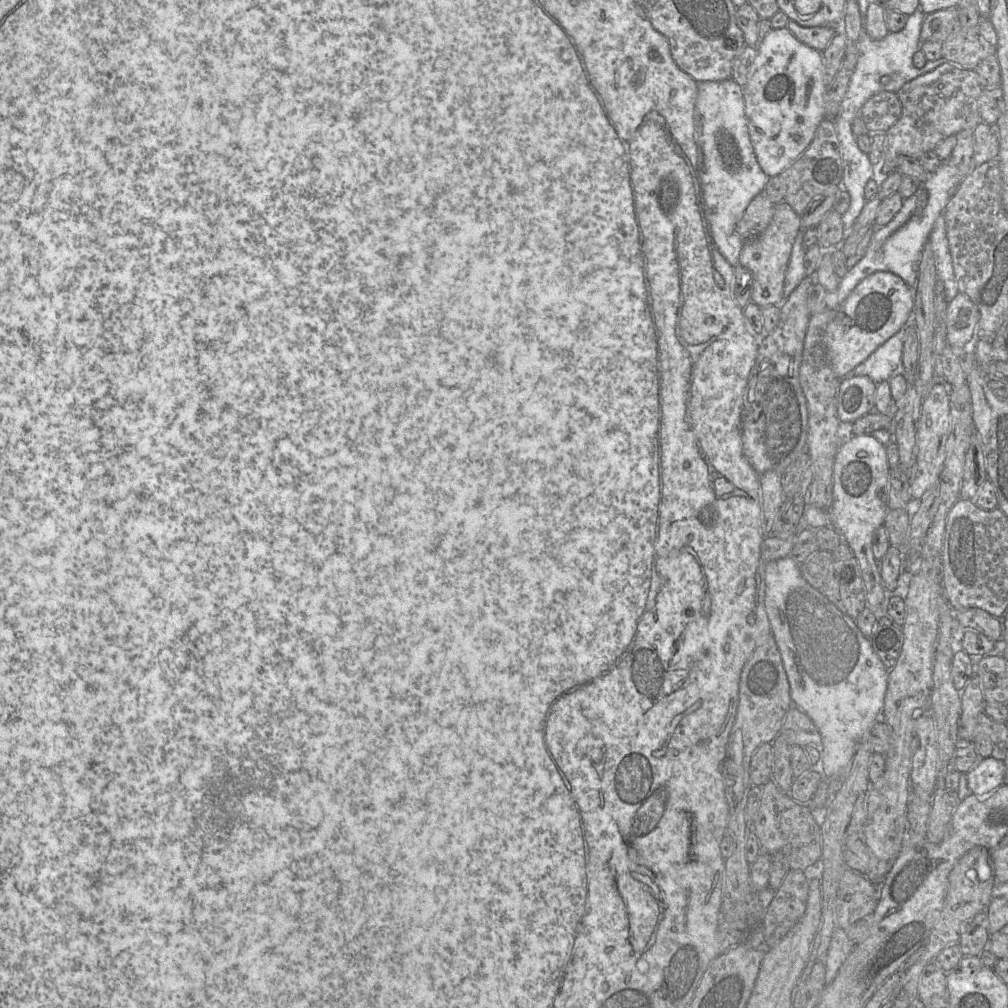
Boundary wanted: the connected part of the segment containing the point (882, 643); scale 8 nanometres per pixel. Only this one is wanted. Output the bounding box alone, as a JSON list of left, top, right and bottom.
[869,615,904,670]

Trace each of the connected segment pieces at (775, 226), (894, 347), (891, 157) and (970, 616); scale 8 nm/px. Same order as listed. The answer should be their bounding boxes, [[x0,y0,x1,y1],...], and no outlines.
[[739,203,802,308],[845,328,905,384],[875,62,982,175],[955,608,1003,642]]

